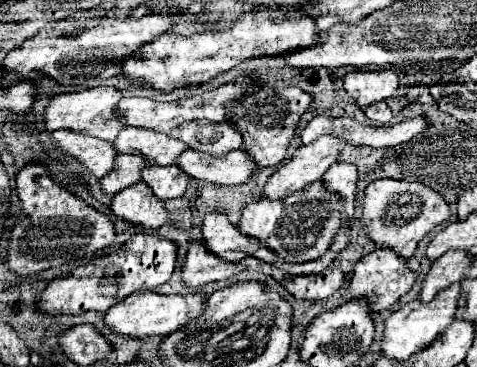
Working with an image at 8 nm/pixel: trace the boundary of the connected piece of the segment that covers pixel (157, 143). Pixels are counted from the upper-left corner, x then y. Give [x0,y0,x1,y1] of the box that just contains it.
[112,128,188,166]

